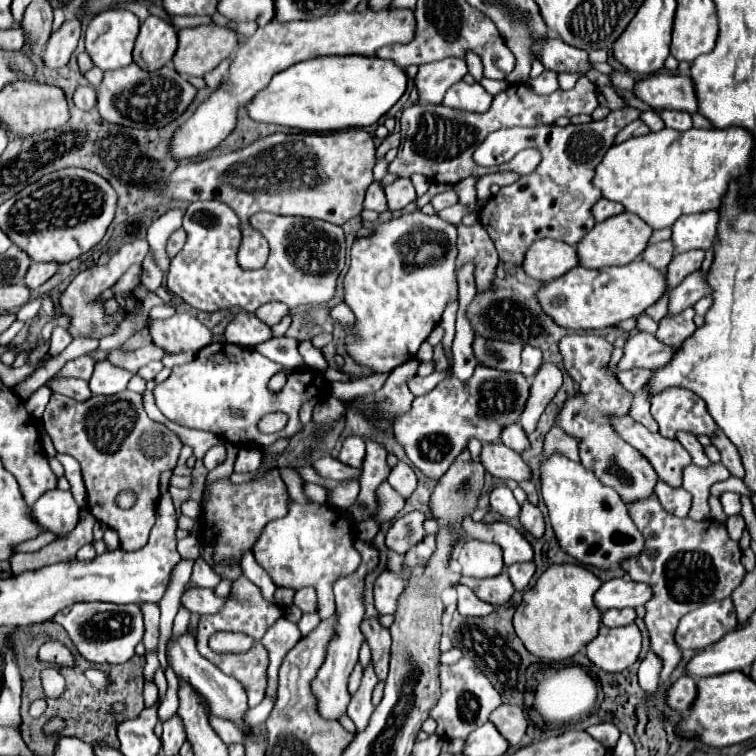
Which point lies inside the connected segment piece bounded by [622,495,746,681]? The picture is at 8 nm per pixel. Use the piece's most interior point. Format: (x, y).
(687, 563)

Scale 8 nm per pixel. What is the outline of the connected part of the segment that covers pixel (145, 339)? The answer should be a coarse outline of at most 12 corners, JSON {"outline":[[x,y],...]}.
{"outline":[[150,321],[142,329],[134,331],[126,343],[118,349],[130,353],[152,345]]}

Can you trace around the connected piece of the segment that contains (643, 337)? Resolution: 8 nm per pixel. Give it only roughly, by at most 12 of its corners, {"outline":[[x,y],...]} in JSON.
{"outline":[[636,333],[618,369],[662,369],[682,349],[654,333]]}

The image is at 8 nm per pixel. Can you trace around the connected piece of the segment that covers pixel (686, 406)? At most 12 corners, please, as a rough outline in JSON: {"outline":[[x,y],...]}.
{"outline":[[684,387],[652,397],[664,437],[692,431],[712,437],[704,401]]}

